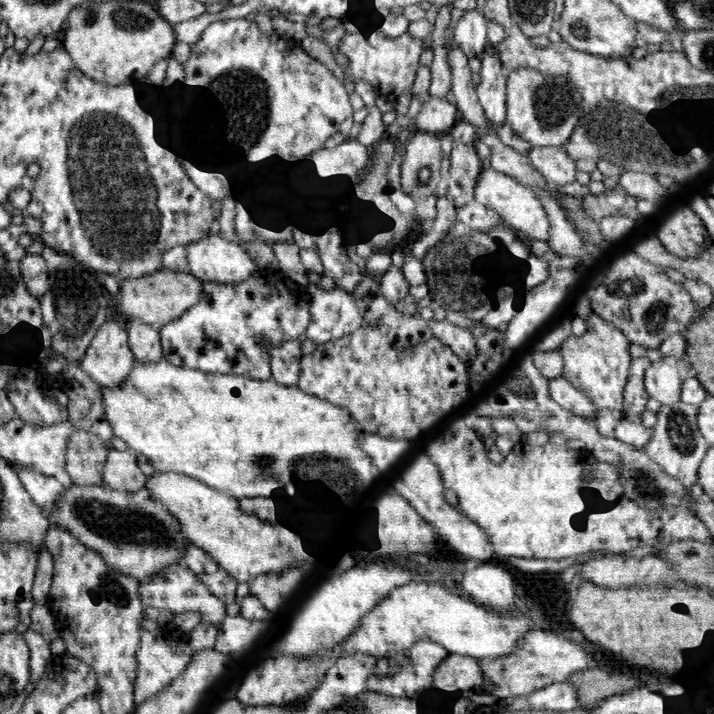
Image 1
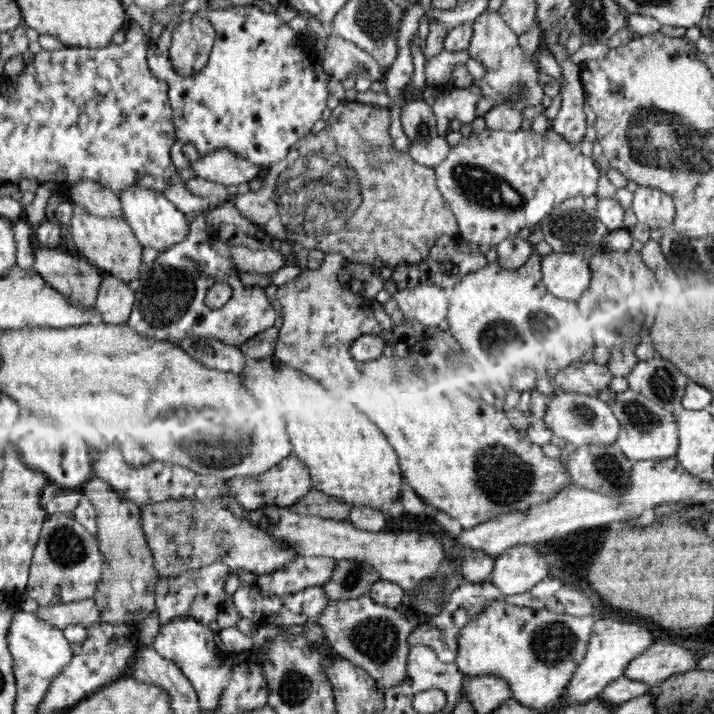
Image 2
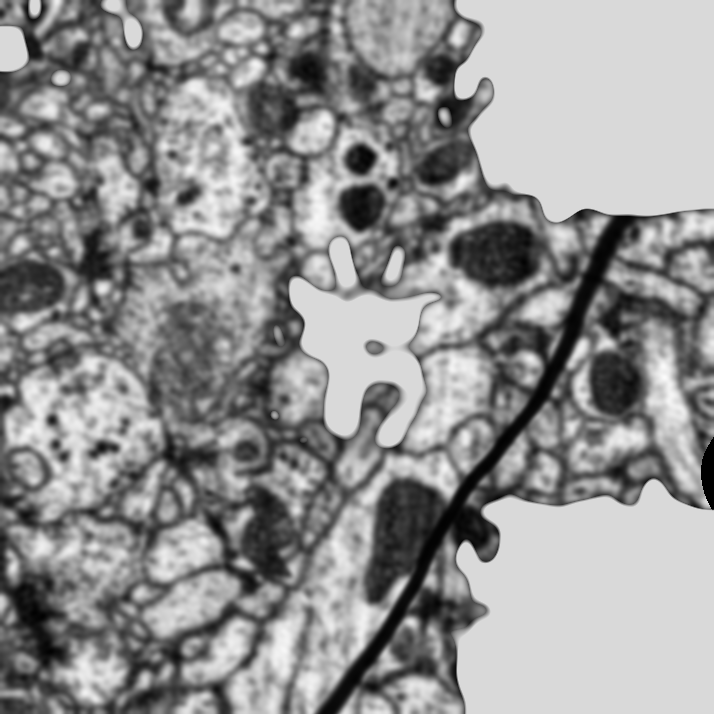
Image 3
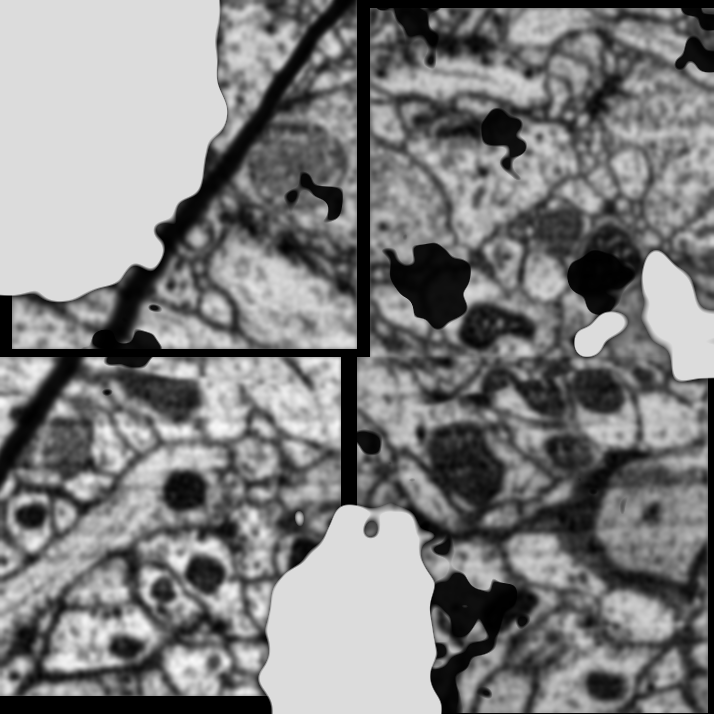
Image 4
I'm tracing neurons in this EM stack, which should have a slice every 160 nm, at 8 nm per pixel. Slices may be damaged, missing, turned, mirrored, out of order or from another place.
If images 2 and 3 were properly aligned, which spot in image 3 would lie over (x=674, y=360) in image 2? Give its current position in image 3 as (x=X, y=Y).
(x=421, y=45)

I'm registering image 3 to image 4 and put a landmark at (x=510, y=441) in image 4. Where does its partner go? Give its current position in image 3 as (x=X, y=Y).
(x=477, y=221)

